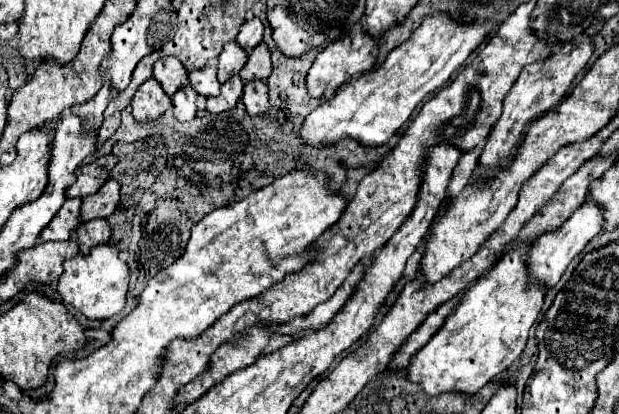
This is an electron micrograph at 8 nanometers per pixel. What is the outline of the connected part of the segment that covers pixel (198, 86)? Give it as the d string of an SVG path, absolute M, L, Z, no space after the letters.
M204 67L204 69L192 71L188 79L190 79L190 87L204 97L214 97L220 93L220 83L216 79L216 67Z

